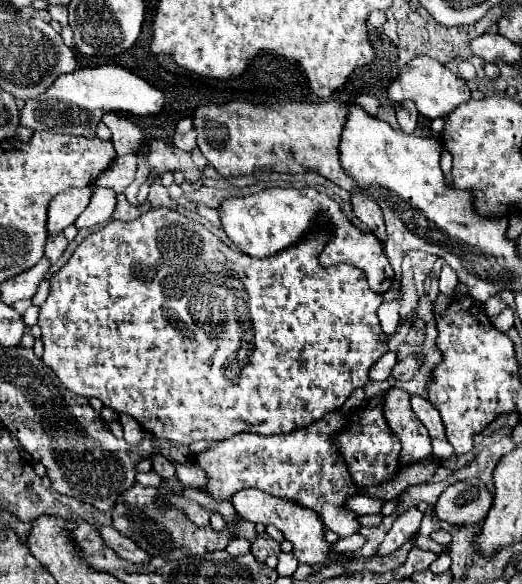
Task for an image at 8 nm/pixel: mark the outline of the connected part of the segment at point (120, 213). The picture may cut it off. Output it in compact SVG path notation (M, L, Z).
M117 194L115 198L117 198L117 204L115 204L115 210L113 210L113 214L111 214L113 220L129 222L129 220L133 220L133 218L137 218L137 216L151 209L151 203L148 200L146 200L145 204L142 206L133 206L133 204L127 202L125 194Z

